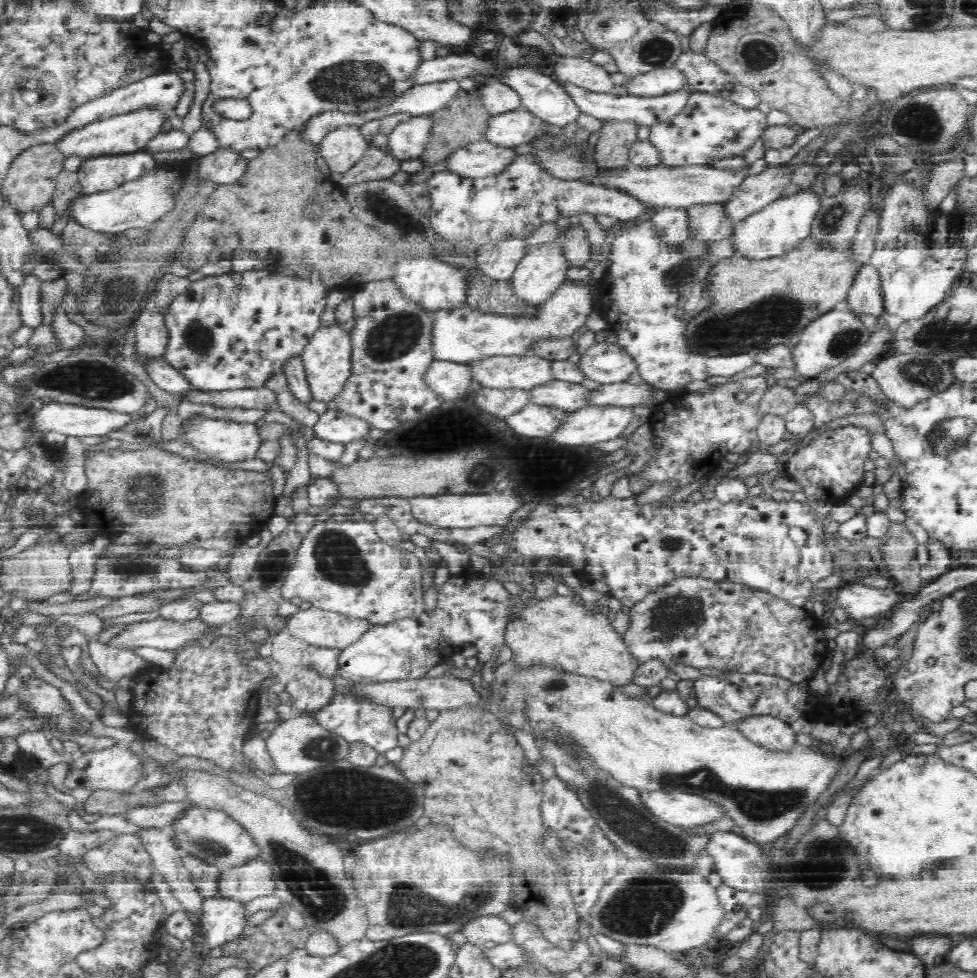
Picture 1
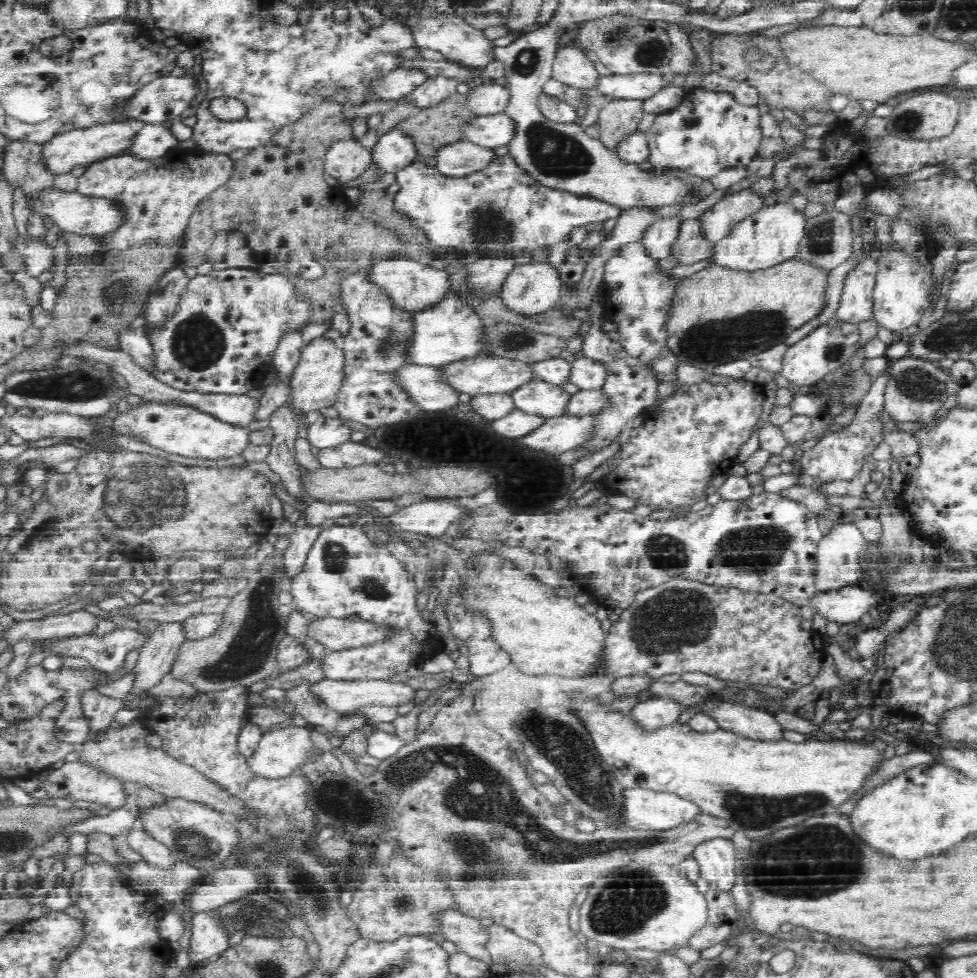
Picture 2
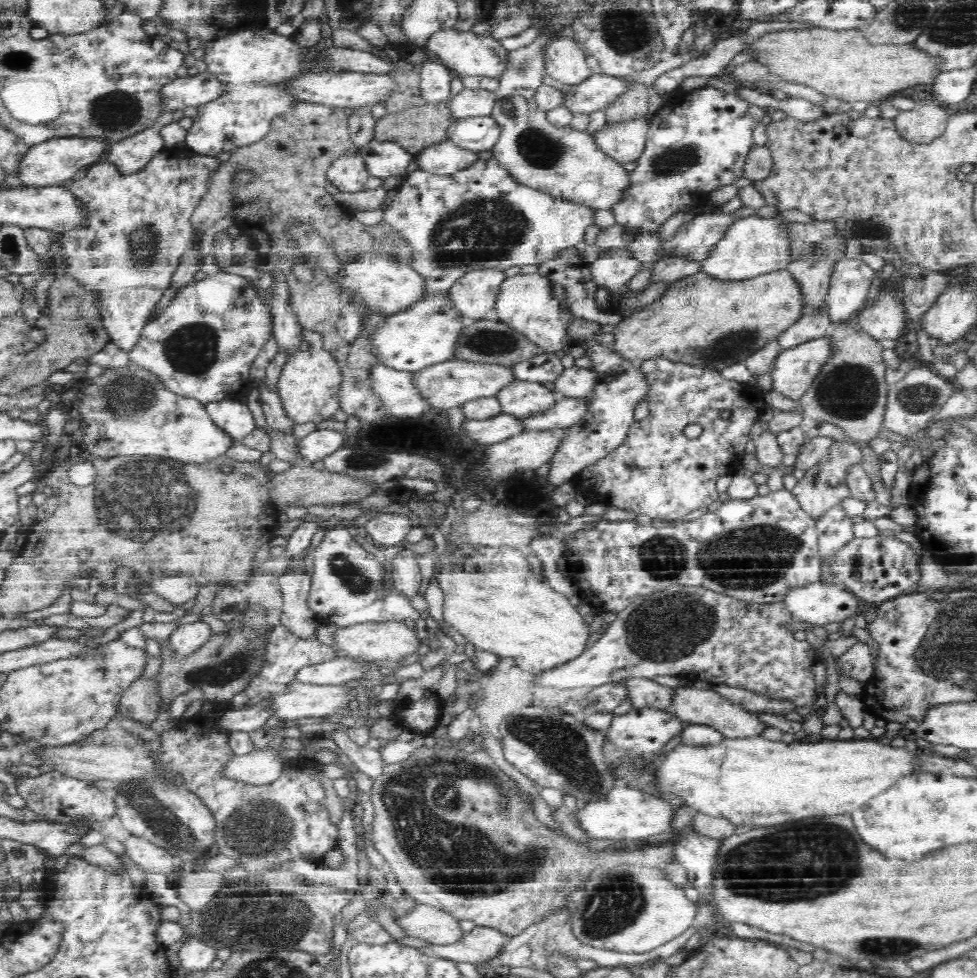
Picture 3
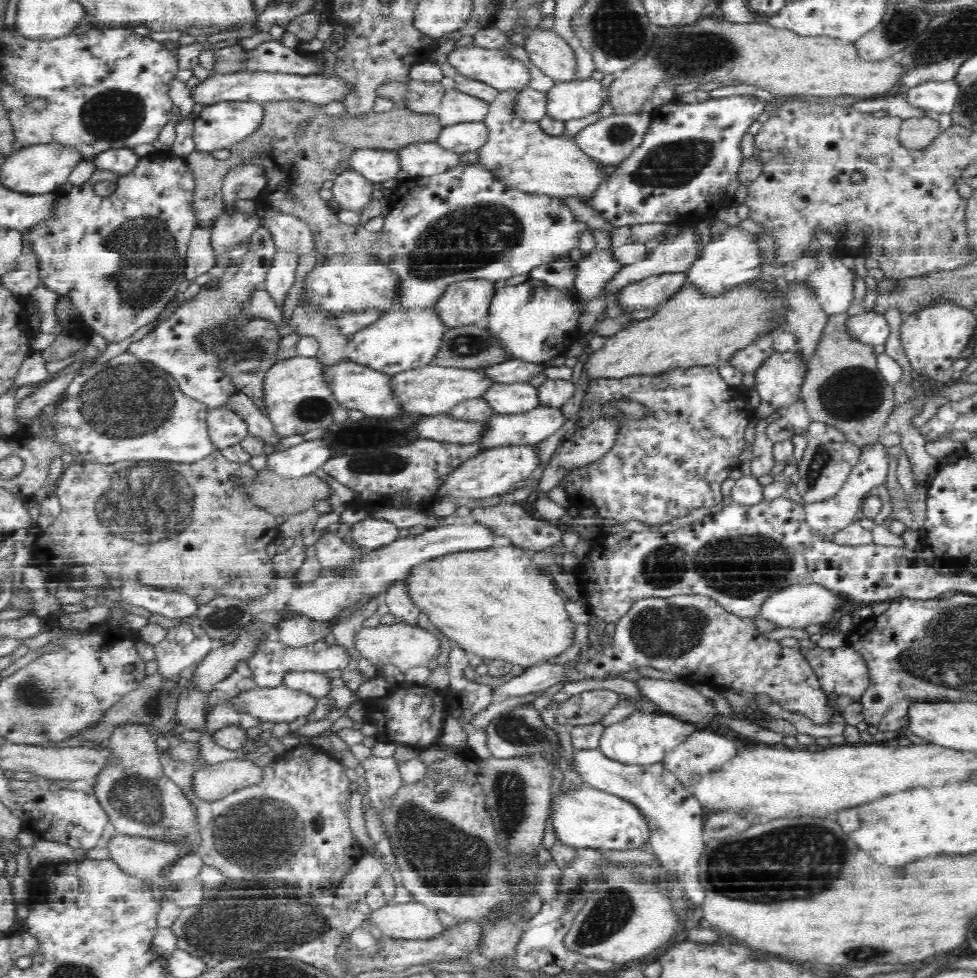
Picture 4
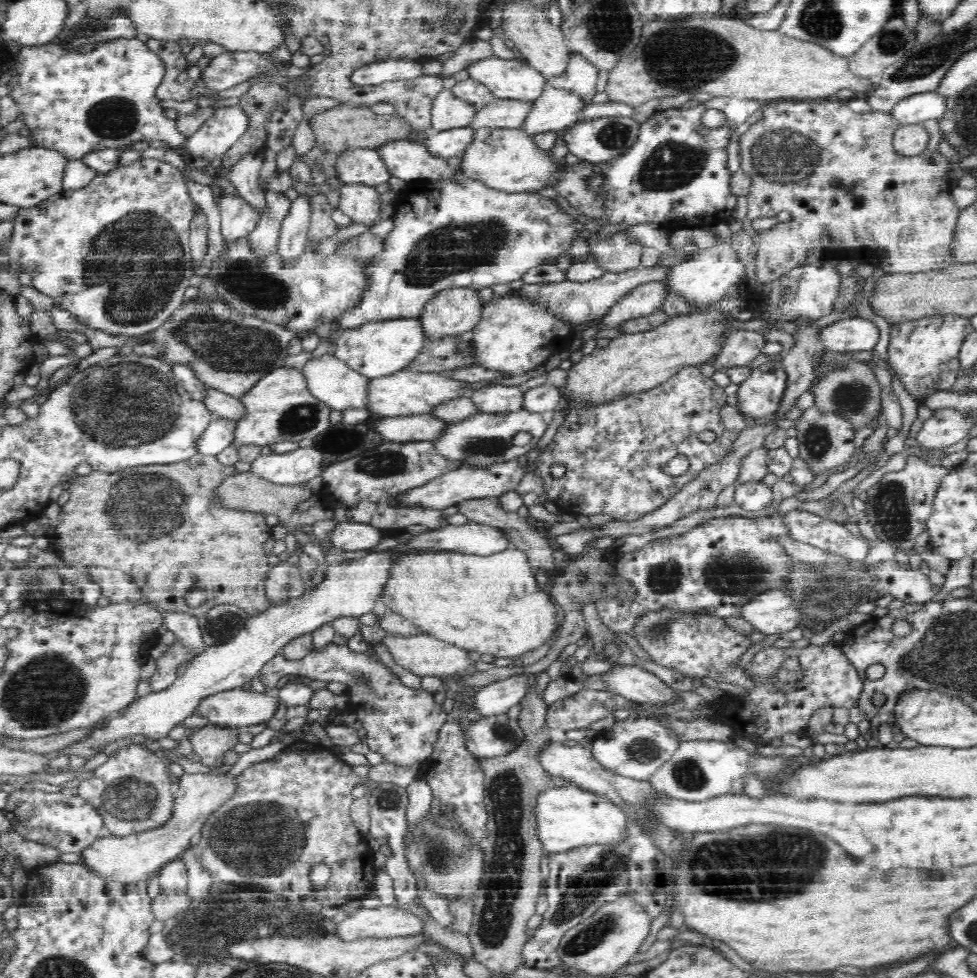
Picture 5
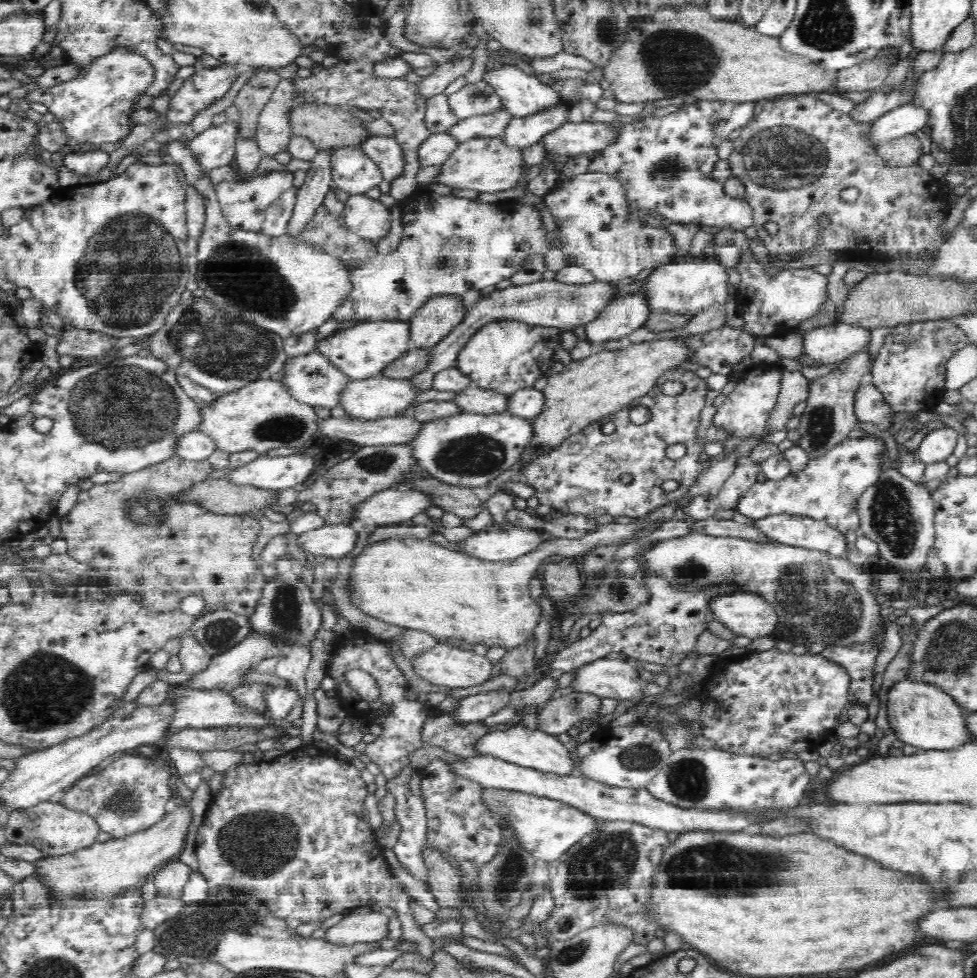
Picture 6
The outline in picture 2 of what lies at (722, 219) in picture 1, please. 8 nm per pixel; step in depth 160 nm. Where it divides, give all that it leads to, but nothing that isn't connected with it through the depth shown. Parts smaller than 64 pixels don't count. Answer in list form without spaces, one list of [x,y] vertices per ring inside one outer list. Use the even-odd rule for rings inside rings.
[[[704,216],[683,220],[681,234],[673,246],[672,255],[680,264],[693,264],[713,256],[716,241],[705,231]]]

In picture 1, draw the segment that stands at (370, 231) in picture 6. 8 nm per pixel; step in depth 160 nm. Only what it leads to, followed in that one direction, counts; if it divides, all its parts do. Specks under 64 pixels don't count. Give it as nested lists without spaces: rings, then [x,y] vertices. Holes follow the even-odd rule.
[[[342,124],[330,129],[318,144],[319,154],[332,172],[344,173],[362,158],[368,148],[360,126]]]

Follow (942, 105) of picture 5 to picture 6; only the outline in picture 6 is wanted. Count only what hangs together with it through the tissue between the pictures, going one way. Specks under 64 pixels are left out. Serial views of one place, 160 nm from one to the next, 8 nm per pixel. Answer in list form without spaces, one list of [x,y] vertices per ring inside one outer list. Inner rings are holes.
[[[913,101],[884,113],[877,118],[874,126],[877,144],[880,146],[894,137],[915,133],[926,126],[930,117],[928,108],[914,104]]]

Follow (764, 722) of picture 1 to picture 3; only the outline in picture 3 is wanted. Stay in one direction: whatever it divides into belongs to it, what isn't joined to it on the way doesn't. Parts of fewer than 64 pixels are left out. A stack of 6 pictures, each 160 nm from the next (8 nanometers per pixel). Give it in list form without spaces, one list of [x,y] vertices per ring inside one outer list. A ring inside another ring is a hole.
[[[682,686],[677,690],[673,703],[670,708],[673,713],[685,724],[709,724],[718,729],[726,738],[745,739],[760,736],[768,726],[758,718],[757,713],[746,710],[739,704],[732,704],[717,692],[708,688],[698,686]]]

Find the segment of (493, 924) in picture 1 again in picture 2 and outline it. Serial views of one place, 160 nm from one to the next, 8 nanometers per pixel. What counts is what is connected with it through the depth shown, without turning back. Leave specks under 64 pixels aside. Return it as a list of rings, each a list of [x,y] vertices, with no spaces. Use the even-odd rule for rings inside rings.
[[[446,912],[442,916],[439,934],[458,945],[460,951],[470,956],[489,957],[486,943],[490,940],[489,927],[482,920],[460,912]]]

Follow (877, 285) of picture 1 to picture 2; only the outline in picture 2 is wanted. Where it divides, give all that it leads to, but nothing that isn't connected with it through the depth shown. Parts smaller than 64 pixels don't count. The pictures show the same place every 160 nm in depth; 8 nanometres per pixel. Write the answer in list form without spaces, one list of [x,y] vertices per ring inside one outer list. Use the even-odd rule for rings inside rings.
[[[875,258],[862,261],[848,273],[835,316],[840,321],[867,321],[874,318],[874,292],[878,265]]]

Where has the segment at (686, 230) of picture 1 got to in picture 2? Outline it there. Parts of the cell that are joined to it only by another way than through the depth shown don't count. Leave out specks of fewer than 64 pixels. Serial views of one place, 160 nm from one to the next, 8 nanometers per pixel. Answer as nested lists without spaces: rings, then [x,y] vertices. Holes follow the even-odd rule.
[[[679,213],[670,218],[660,217],[646,228],[641,241],[653,256],[661,259],[672,254],[673,246],[681,234],[681,223],[678,215]]]

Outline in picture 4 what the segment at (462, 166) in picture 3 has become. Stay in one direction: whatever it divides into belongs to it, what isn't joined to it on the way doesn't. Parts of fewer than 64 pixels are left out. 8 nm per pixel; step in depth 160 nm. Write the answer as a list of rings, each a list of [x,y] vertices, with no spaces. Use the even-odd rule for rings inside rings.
[[[437,141],[419,142],[399,150],[401,168],[410,176],[434,176],[448,172],[451,168],[460,167],[462,156],[460,152],[444,148]]]

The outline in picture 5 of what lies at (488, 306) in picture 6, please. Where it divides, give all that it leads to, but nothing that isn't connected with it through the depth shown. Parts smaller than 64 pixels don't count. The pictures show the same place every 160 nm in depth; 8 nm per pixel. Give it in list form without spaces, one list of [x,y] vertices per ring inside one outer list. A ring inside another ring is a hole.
[[[641,263],[634,268],[622,270],[620,272],[608,271],[600,279],[590,281],[590,283],[574,283],[564,281],[562,284],[552,284],[550,286],[542,286],[540,284],[525,284],[520,293],[526,297],[534,297],[534,299],[542,299],[544,303],[548,303],[548,307],[554,310],[556,315],[560,315],[562,319],[570,321],[574,326],[582,325],[588,321],[602,318],[608,313],[608,310],[628,292],[631,292],[636,286],[654,280],[665,280],[672,272],[675,266],[662,266],[662,264],[654,264],[654,266],[643,266]]]

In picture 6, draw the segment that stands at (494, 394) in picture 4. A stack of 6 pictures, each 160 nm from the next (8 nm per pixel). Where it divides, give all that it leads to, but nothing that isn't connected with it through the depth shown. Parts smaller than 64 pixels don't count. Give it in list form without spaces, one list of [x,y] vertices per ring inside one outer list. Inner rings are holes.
[[[472,386],[459,391],[454,399],[463,412],[489,415],[508,411],[512,396],[494,389]]]

